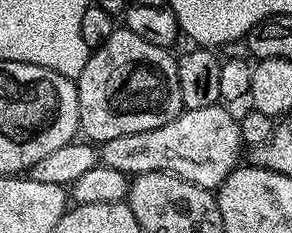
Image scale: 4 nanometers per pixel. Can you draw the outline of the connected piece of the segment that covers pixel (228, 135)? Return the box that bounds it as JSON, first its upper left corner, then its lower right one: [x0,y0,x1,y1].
[102,103,241,190]

